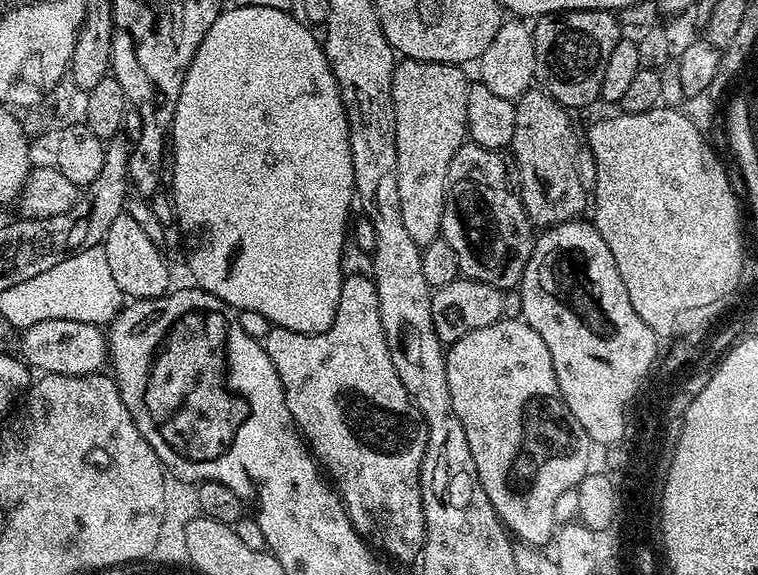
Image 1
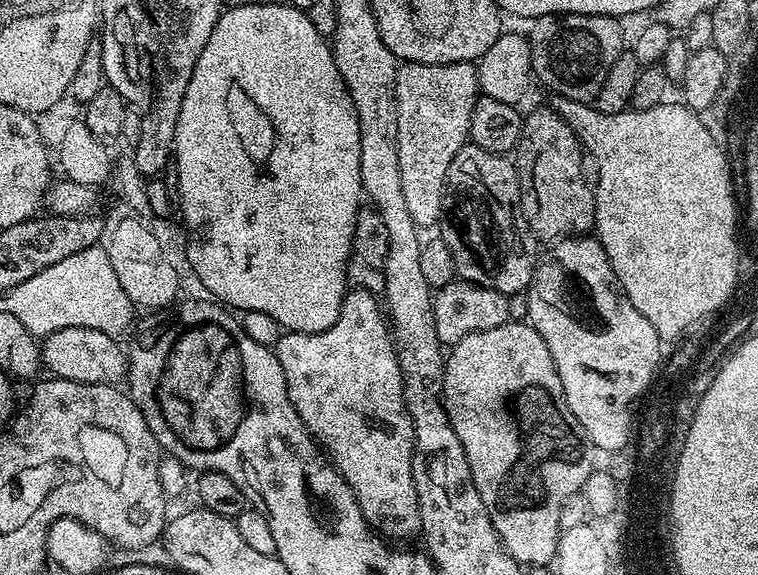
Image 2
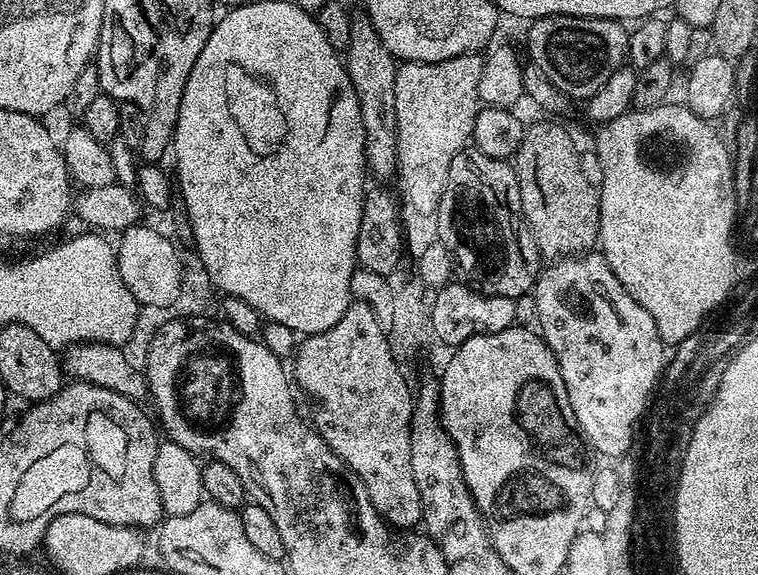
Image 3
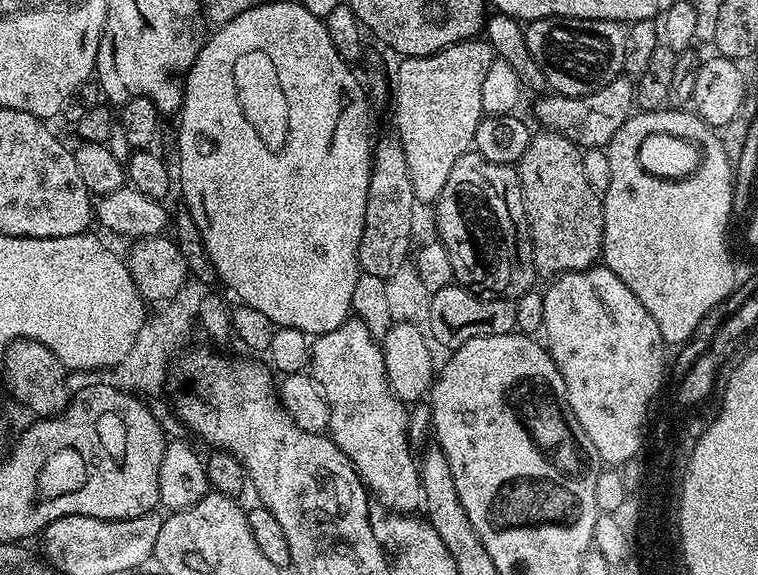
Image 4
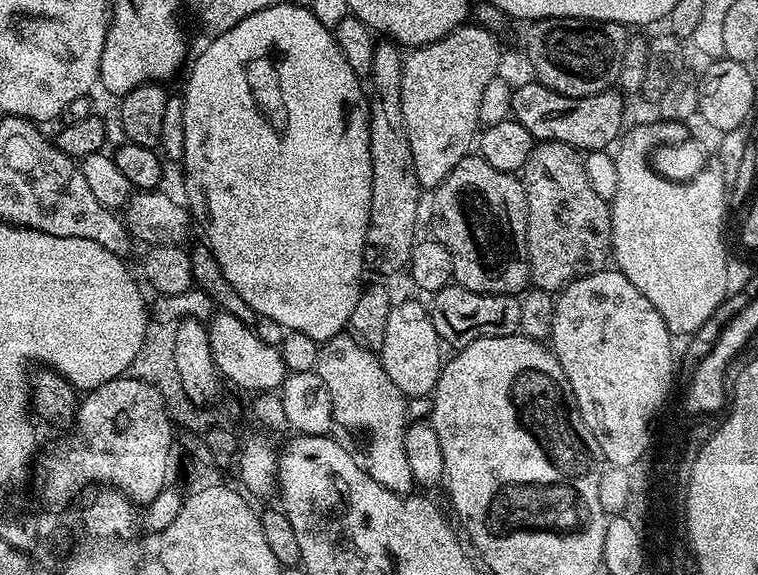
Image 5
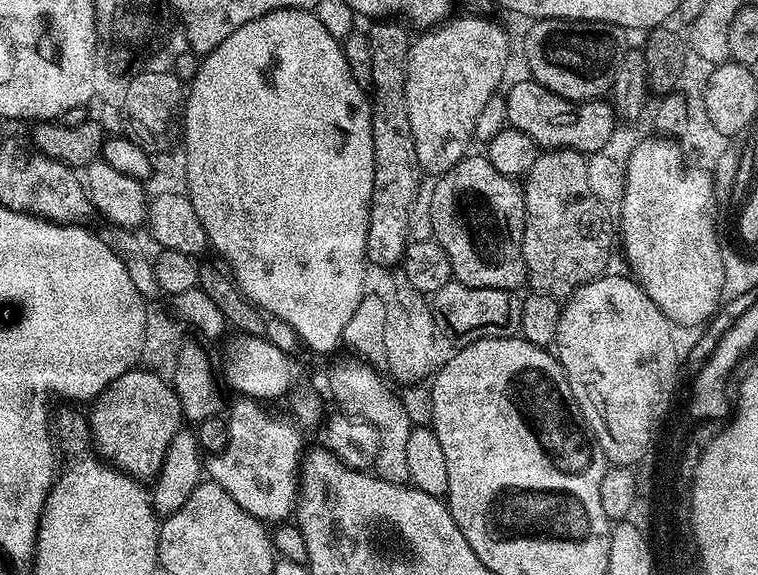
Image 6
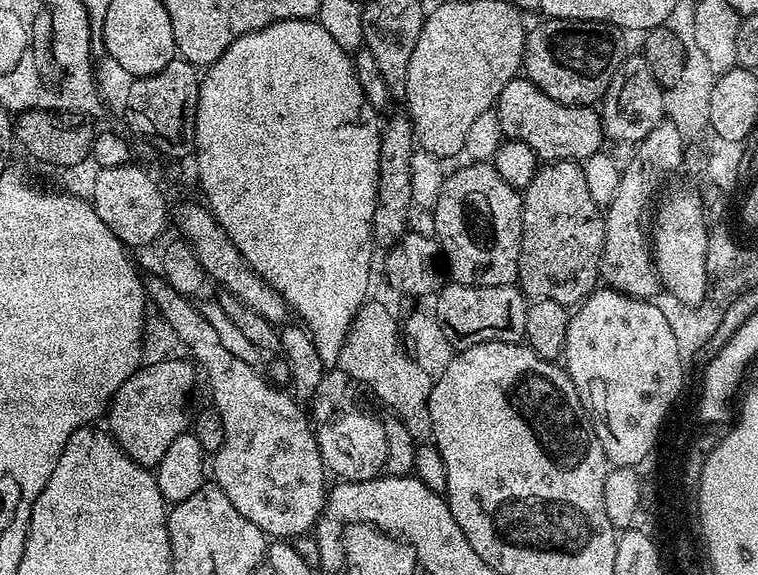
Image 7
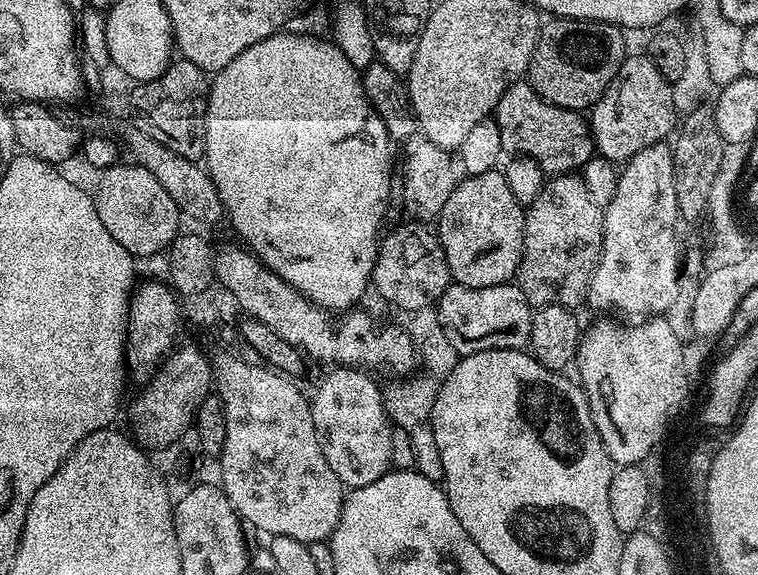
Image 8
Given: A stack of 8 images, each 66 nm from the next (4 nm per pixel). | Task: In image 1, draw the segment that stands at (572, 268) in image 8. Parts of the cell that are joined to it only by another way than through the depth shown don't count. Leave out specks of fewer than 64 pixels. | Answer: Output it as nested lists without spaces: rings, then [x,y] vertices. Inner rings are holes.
[[[543,90],[523,92],[515,106],[510,155],[520,174],[520,197],[529,220],[543,230],[583,217],[584,207],[590,204],[590,192],[578,182],[576,128],[568,117],[569,109]]]

